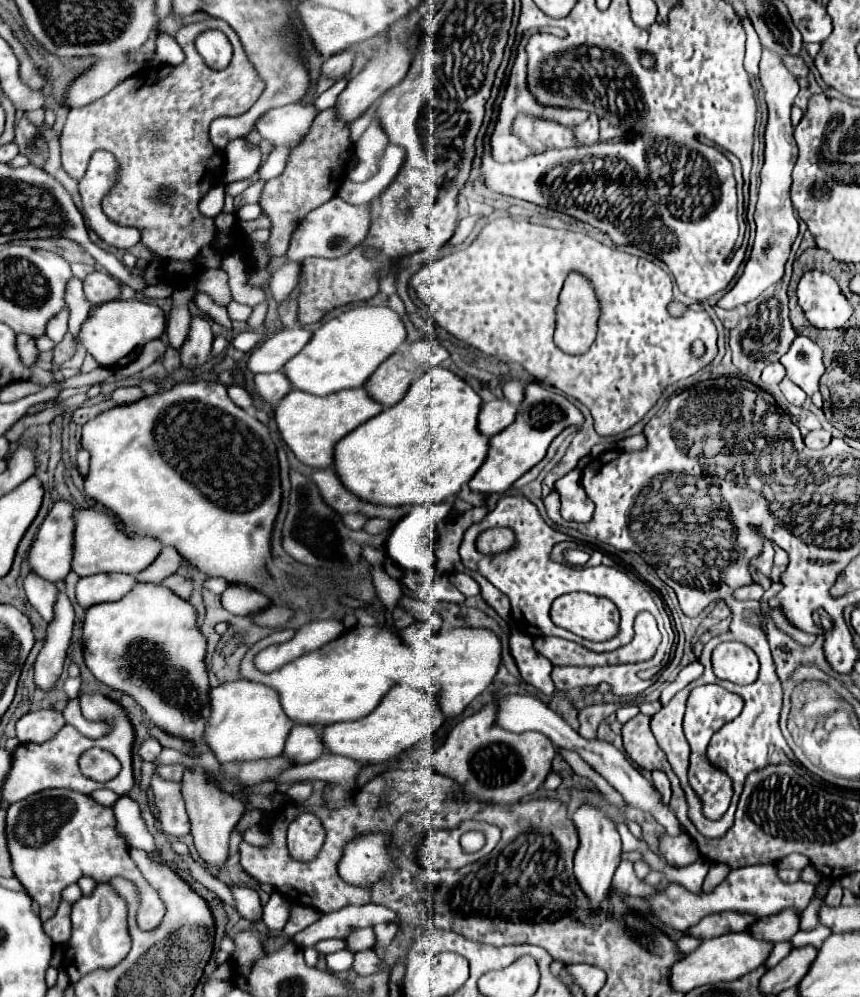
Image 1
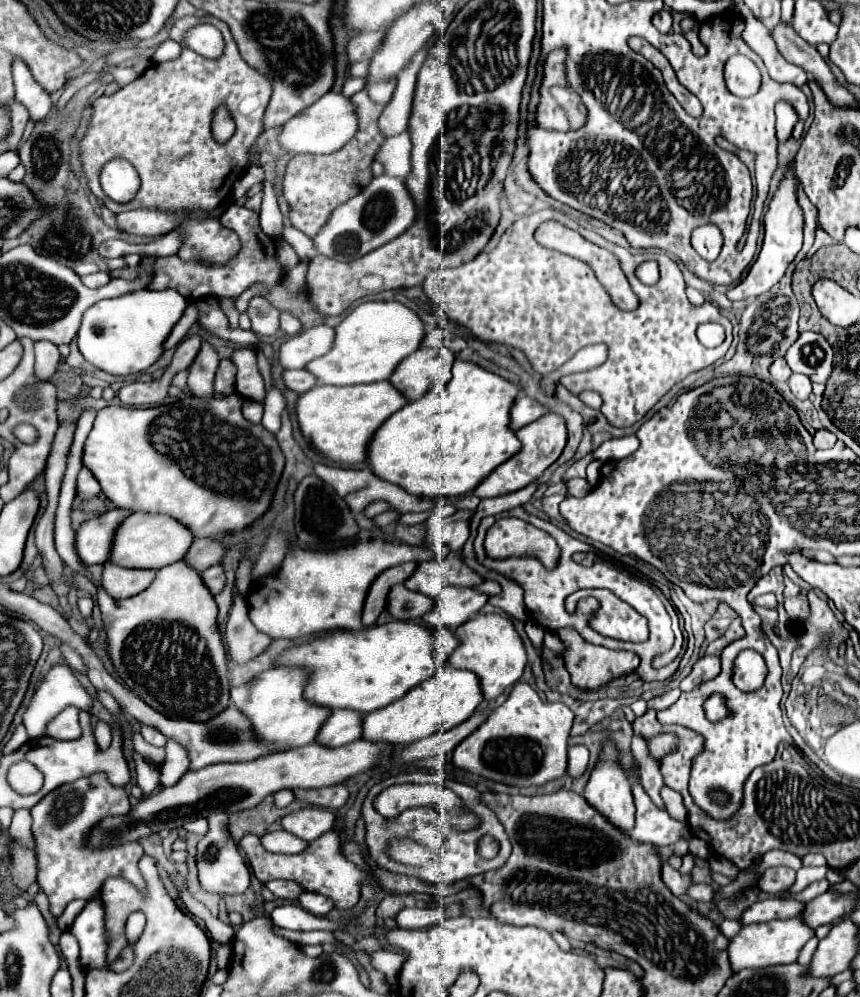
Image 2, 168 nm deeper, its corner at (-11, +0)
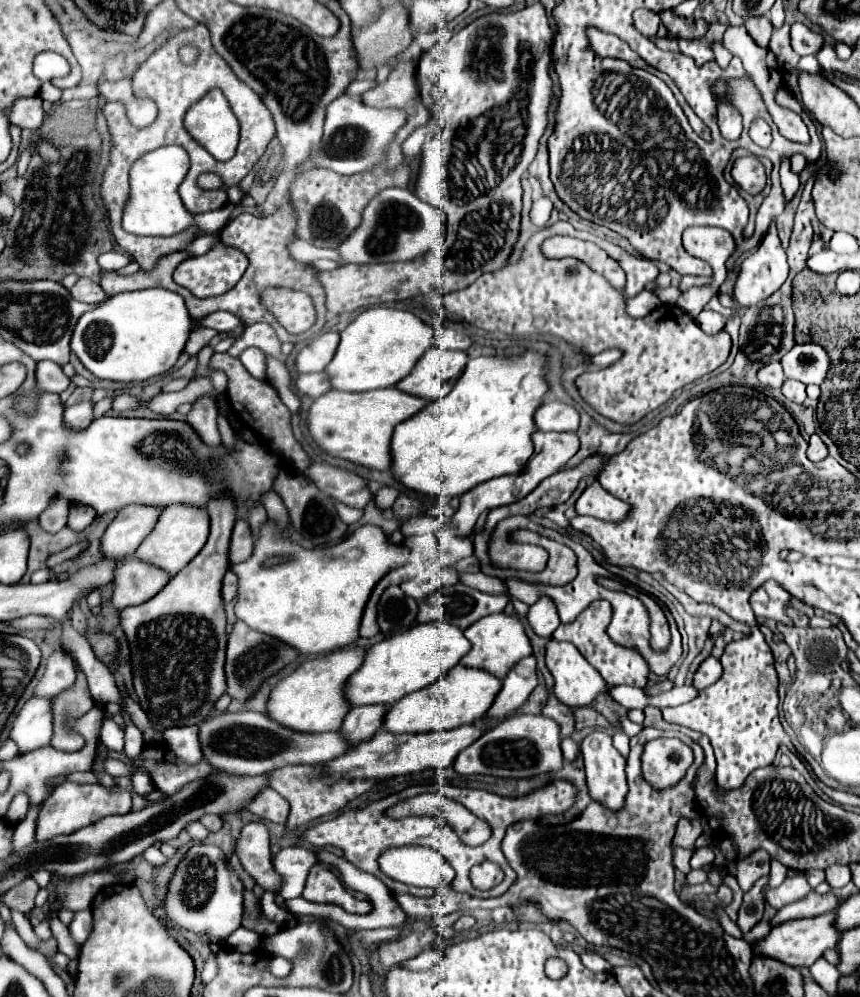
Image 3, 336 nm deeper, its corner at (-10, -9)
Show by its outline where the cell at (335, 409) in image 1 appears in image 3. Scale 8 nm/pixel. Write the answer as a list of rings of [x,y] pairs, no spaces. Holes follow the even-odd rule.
[[[396,387],[364,393],[328,391],[322,397],[314,399],[306,417],[306,425],[310,437],[326,453],[350,461],[354,465],[384,471],[390,469],[390,437],[394,427],[412,417],[414,413],[418,413],[424,405],[424,399],[402,393]]]

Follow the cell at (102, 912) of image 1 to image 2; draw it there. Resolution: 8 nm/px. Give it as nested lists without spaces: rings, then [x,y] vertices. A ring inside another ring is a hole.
[[[89,900],[69,928],[69,932],[77,938],[81,946],[81,962],[85,970],[105,966],[107,942],[103,918],[105,918],[103,904],[99,900]]]

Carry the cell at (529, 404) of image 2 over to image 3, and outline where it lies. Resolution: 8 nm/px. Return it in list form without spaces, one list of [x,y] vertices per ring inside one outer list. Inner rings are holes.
[[[558,401],[544,403],[534,415],[534,425],[538,431],[576,431],[578,423],[578,411]]]

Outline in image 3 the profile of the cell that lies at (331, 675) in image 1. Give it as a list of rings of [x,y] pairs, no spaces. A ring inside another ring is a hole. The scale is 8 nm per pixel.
[[[432,621],[414,625],[402,633],[390,635],[364,651],[364,661],[344,685],[344,697],[352,707],[360,705],[384,705],[390,707],[402,697],[424,689],[450,671],[470,649],[470,641],[462,629],[446,623]]]

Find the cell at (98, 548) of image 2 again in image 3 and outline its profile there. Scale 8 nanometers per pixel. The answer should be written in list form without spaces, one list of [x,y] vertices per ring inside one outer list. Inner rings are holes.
[[[128,505],[118,511],[114,521],[106,527],[102,539],[100,539],[100,553],[106,559],[126,559],[126,555],[134,555],[142,539],[152,531],[160,509],[158,507],[146,507],[146,505]]]

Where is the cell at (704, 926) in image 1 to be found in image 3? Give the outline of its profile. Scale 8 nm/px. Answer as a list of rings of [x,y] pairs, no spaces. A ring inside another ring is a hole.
[[[810,893],[808,897],[796,901],[796,903],[790,903],[782,909],[776,911],[776,915],[770,919],[770,925],[778,925],[778,923],[784,923],[784,921],[790,921],[790,919],[804,919],[804,917],[816,917],[816,915],[822,915],[822,913],[828,913],[832,911],[836,905],[840,903],[840,899],[836,899],[832,893],[826,893],[826,895],[818,895],[818,893]]]

